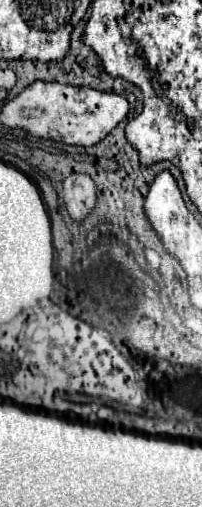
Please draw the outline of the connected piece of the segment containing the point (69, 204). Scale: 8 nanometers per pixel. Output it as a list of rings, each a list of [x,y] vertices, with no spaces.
[[[72,173],[64,179],[64,203],[74,221],[82,221],[96,203],[96,185],[85,174]]]

